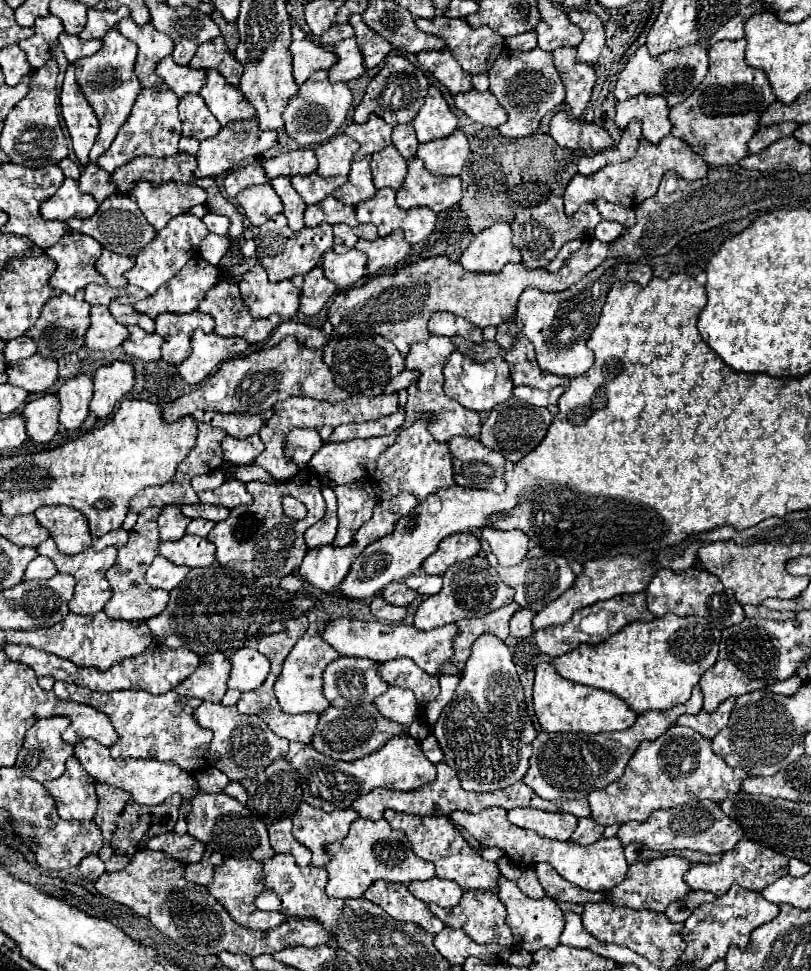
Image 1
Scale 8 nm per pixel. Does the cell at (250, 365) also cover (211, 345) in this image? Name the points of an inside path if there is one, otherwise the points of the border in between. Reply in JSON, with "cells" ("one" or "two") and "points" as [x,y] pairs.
{"cells":"two","points":[[194,388],[204,384],[205,379],[215,373],[230,358],[243,357],[244,355]]}

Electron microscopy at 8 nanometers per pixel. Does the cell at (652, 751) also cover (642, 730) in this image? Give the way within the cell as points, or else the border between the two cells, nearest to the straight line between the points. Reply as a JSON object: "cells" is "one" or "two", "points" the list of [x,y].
{"cells":"two","points":[[609,785],[622,777],[630,758],[632,758],[642,742],[656,740],[656,738],[663,736],[664,732],[667,732],[675,725]]}

